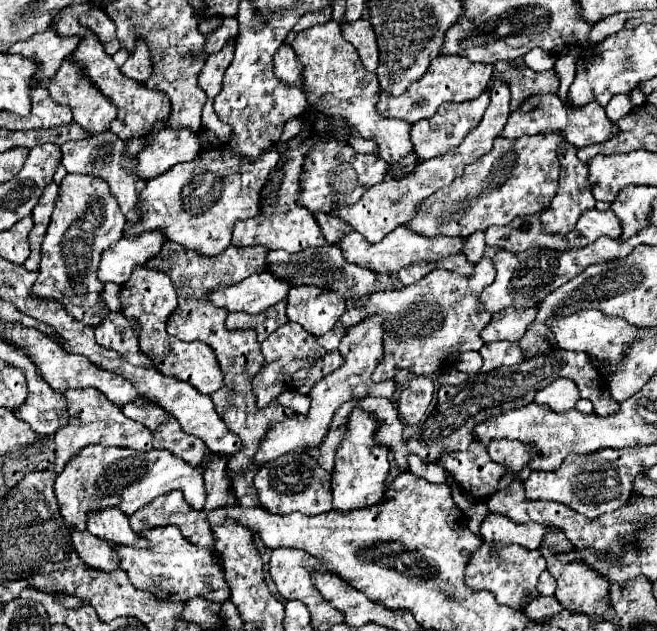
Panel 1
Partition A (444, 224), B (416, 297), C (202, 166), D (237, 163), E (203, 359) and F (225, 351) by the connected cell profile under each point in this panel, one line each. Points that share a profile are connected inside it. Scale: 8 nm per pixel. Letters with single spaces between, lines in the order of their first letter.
A
B
C D
E
F

